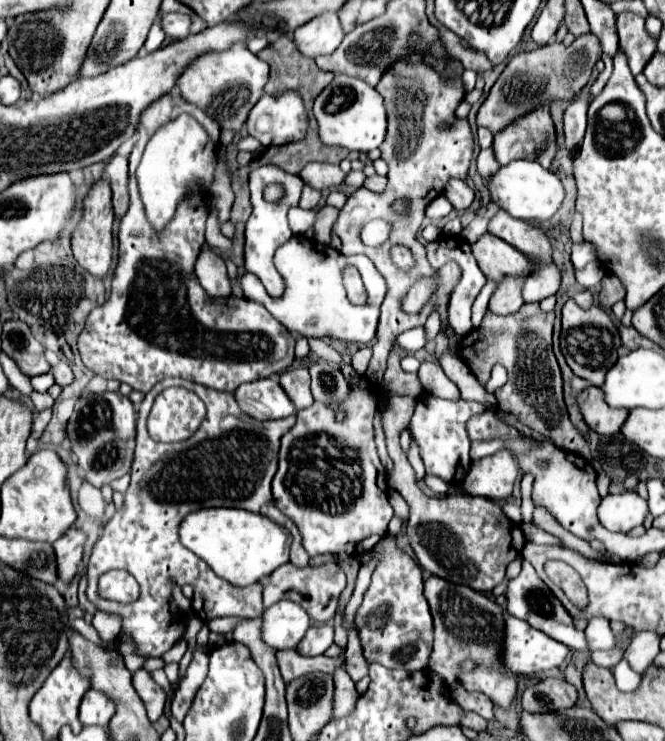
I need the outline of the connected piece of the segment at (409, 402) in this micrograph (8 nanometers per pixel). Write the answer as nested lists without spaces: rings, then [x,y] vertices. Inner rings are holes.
[[[390,397],[388,407],[382,413],[382,427],[386,433],[388,455],[394,461],[394,469],[388,475],[388,485],[406,499],[410,507],[408,517],[408,539],[418,557],[418,563],[430,573],[450,583],[468,585],[476,591],[486,593],[492,591],[500,581],[504,581],[504,573],[510,561],[514,561],[524,545],[526,537],[522,529],[506,517],[502,505],[484,497],[472,497],[466,493],[444,495],[444,497],[428,497],[414,481],[414,471],[400,449],[400,433],[410,423],[414,413],[416,399],[414,397]],[[512,529],[516,529],[516,543],[512,539]]]

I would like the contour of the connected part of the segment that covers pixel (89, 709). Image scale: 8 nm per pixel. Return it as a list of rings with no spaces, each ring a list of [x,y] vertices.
[[[90,689],[84,695],[84,701],[80,703],[80,721],[82,725],[108,725],[114,711],[116,705],[108,695]]]

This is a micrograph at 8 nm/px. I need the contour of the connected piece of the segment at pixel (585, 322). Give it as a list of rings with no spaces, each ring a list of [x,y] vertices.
[[[566,301],[562,309],[562,353],[574,375],[602,387],[608,369],[618,361],[620,345],[622,341],[618,335],[618,327],[602,307],[592,305],[590,309],[582,309],[576,305],[576,301]]]

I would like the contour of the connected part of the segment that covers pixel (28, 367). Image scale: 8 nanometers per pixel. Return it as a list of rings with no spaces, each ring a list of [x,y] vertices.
[[[12,319],[12,321],[4,323],[2,351],[10,359],[14,359],[16,365],[20,367],[20,371],[28,377],[50,371],[50,365],[44,357],[42,343],[32,335],[30,327],[20,319]]]

